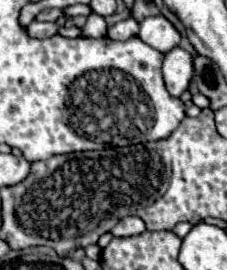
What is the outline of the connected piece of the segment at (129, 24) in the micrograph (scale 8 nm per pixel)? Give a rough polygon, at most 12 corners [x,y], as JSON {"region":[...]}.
{"region":[[123,19],[109,27],[111,39],[131,39],[139,33],[139,23]]}

